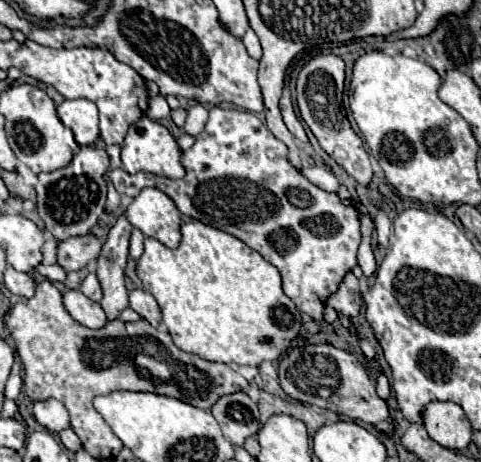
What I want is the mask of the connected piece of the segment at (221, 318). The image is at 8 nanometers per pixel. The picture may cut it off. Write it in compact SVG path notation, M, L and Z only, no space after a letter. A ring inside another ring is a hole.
M189 221L181 225L183 239L177 249L161 245L157 239L145 239L145 251L137 259L135 273L161 309L161 321L167 327L173 343L195 353L207 361L235 363L235 365L259 365L261 361L275 361L297 337L301 327L301 313L293 301L281 289L281 273L267 263L257 251L247 247L237 237L203 225L201 221Z

